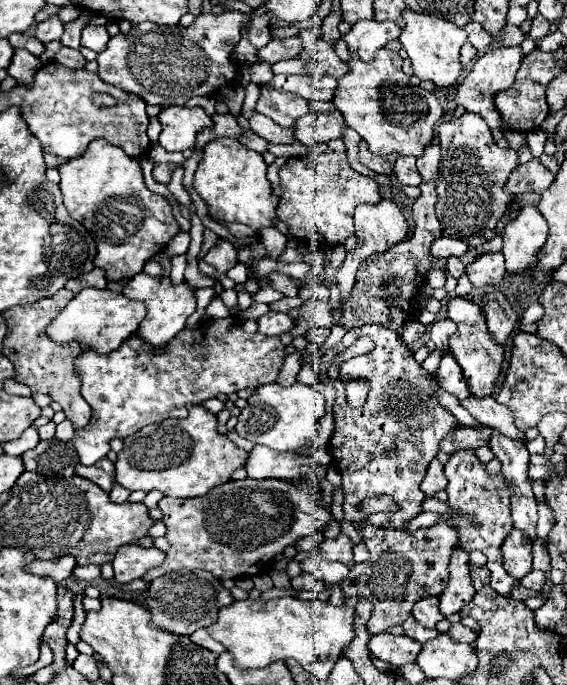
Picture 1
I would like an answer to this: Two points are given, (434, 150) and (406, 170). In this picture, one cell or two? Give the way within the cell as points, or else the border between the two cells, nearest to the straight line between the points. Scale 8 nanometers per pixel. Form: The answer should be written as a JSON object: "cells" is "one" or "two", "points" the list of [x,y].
{"cells":"two","points":[[417,158],[417,172],[420,174],[422,181]]}

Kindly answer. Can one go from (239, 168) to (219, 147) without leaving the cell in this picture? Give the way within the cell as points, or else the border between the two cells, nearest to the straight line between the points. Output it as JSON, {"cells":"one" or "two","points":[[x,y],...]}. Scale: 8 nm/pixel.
{"cells":"one","points":[[229,159]]}

